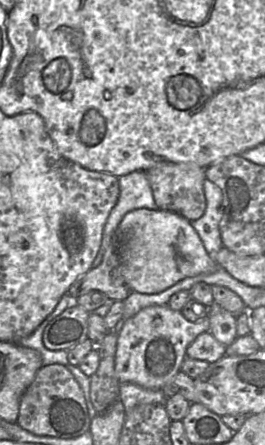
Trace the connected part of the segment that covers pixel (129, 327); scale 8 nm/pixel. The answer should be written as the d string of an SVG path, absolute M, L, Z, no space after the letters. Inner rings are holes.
M168 305L141 309L124 323L117 336L114 370L118 381L162 390L162 387L180 371L189 344L199 334L207 331L207 316L198 322L190 322L180 311L172 310Z

